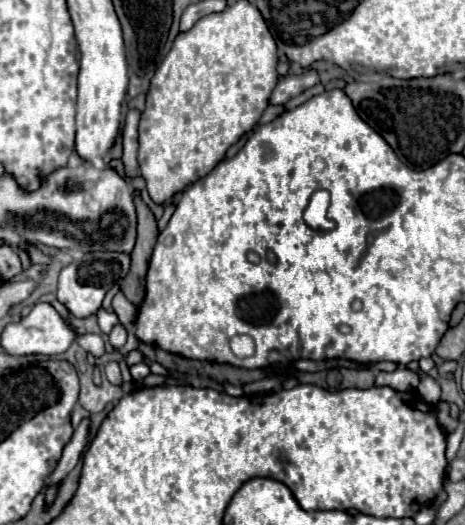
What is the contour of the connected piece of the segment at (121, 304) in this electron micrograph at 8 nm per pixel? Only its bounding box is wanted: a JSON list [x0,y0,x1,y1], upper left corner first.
[112,292,136,332]

